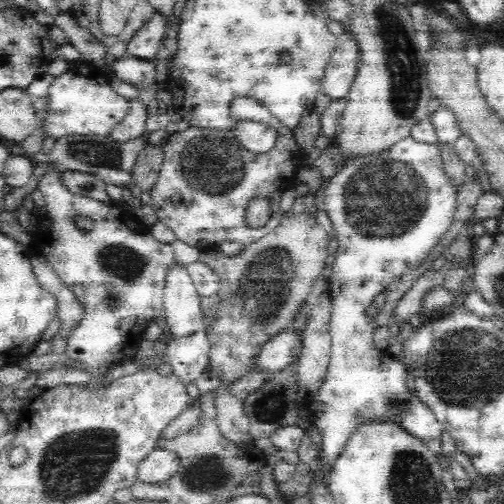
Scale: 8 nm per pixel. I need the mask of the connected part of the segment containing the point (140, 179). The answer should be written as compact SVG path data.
M146 144L134 163L134 184L141 191L150 191L158 181L163 161L162 145Z

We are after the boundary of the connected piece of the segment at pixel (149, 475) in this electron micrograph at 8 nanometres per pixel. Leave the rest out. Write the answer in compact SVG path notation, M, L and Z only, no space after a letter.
M157 448L140 464L137 480L139 485L154 486L174 476L179 467L180 460L176 453Z

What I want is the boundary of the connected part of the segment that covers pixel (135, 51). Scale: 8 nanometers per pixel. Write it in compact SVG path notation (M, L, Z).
M156 11L154 16L150 16L150 20L128 41L126 55L154 60L165 37L166 28L166 17Z

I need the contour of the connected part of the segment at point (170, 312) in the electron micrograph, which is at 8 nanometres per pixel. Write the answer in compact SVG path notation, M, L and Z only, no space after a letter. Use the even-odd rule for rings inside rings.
M172 265L165 276L163 294L164 318L169 336L190 336L206 328L200 298L187 265Z

